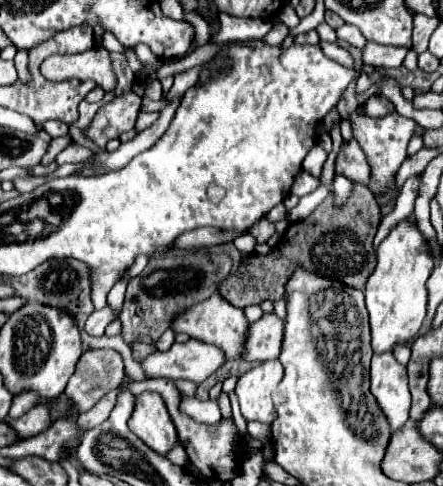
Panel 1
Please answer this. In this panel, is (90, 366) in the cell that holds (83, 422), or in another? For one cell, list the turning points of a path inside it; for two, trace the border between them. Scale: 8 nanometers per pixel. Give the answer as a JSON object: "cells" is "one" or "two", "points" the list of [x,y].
{"cells":"two","points":[[75,415],[89,411],[109,391],[120,388]]}

